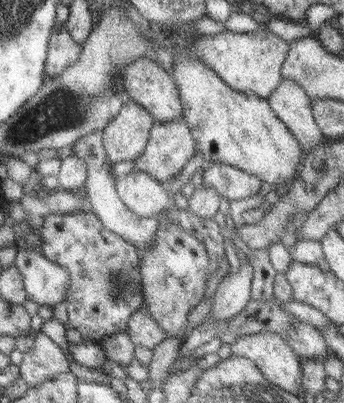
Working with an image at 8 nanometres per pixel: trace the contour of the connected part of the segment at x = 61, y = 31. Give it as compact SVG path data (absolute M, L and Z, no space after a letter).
M63 24L55 26L50 38L50 54L47 58L46 72L48 77L57 78L65 69L75 65L82 55L82 45L75 42L73 36Z

